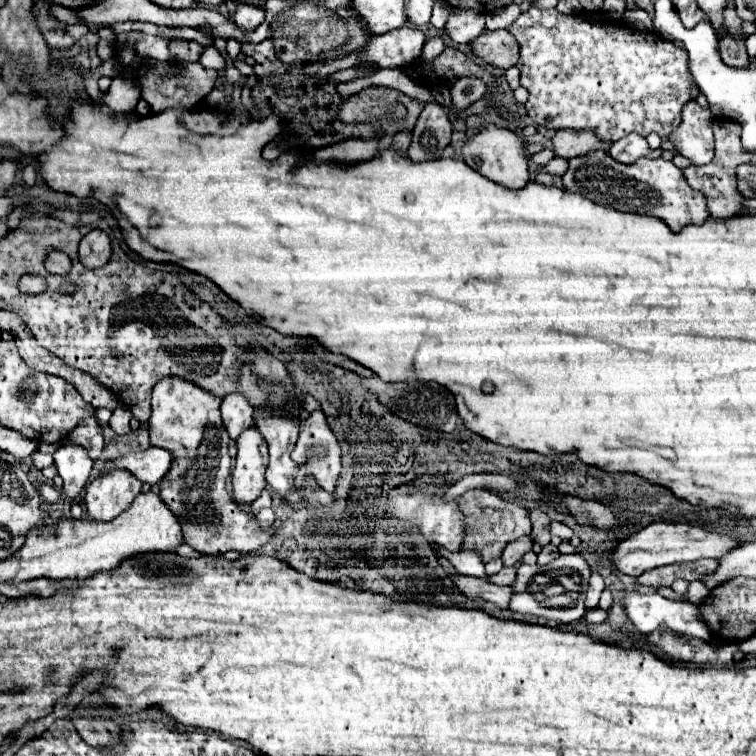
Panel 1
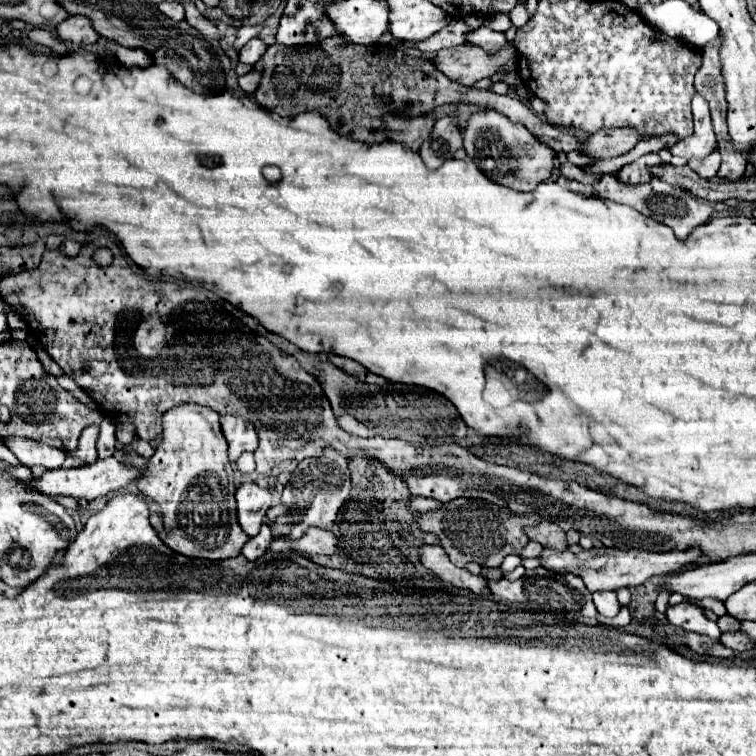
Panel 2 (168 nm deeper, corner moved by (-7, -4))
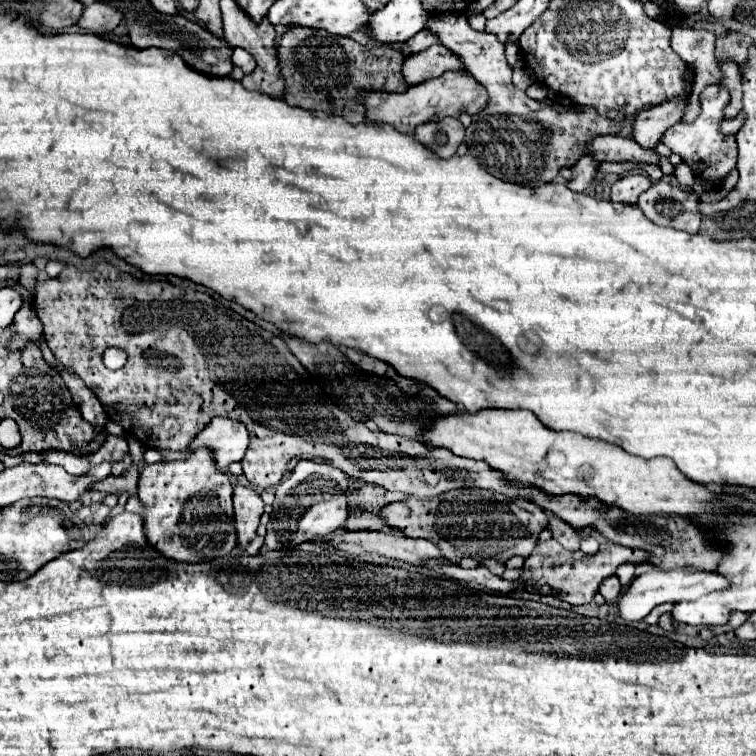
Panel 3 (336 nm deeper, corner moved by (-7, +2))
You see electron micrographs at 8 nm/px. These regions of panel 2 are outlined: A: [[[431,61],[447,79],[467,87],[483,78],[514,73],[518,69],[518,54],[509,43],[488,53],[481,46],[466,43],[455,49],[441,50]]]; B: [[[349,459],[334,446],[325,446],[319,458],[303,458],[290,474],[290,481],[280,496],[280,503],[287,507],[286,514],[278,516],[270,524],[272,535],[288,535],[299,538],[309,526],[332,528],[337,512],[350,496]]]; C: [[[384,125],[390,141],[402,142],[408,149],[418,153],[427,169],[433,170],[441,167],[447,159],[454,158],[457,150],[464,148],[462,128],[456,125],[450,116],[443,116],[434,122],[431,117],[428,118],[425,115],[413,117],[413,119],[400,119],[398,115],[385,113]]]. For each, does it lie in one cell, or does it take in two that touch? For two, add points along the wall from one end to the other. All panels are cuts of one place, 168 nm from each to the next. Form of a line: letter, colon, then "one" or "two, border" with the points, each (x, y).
A: one
B: one
C: two, border (434, 122), (428, 135), (417, 150), (418, 152)

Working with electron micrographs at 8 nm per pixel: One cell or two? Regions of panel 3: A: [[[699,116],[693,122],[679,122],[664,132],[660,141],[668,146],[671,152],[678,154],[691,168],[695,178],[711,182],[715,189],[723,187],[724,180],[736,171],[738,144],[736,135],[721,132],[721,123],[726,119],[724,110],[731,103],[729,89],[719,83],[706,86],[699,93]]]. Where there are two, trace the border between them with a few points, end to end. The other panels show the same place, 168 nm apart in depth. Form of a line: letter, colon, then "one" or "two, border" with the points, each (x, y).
A: one

